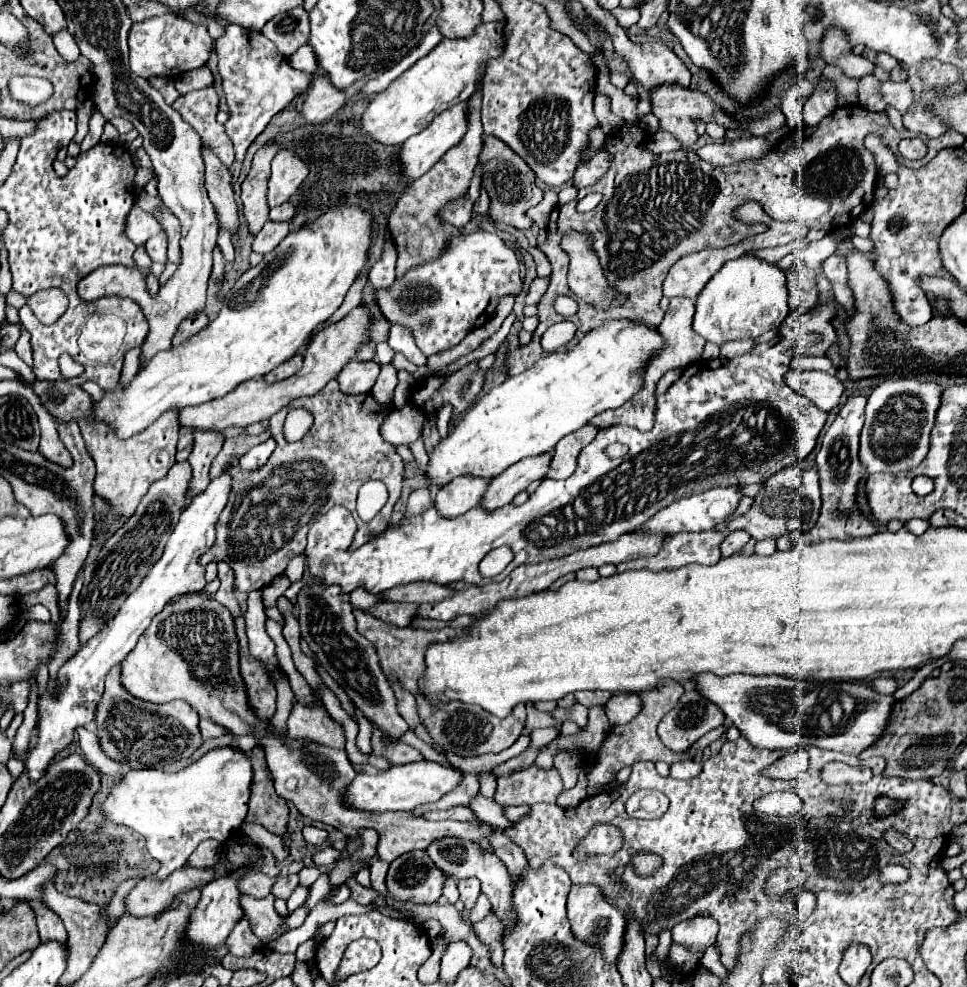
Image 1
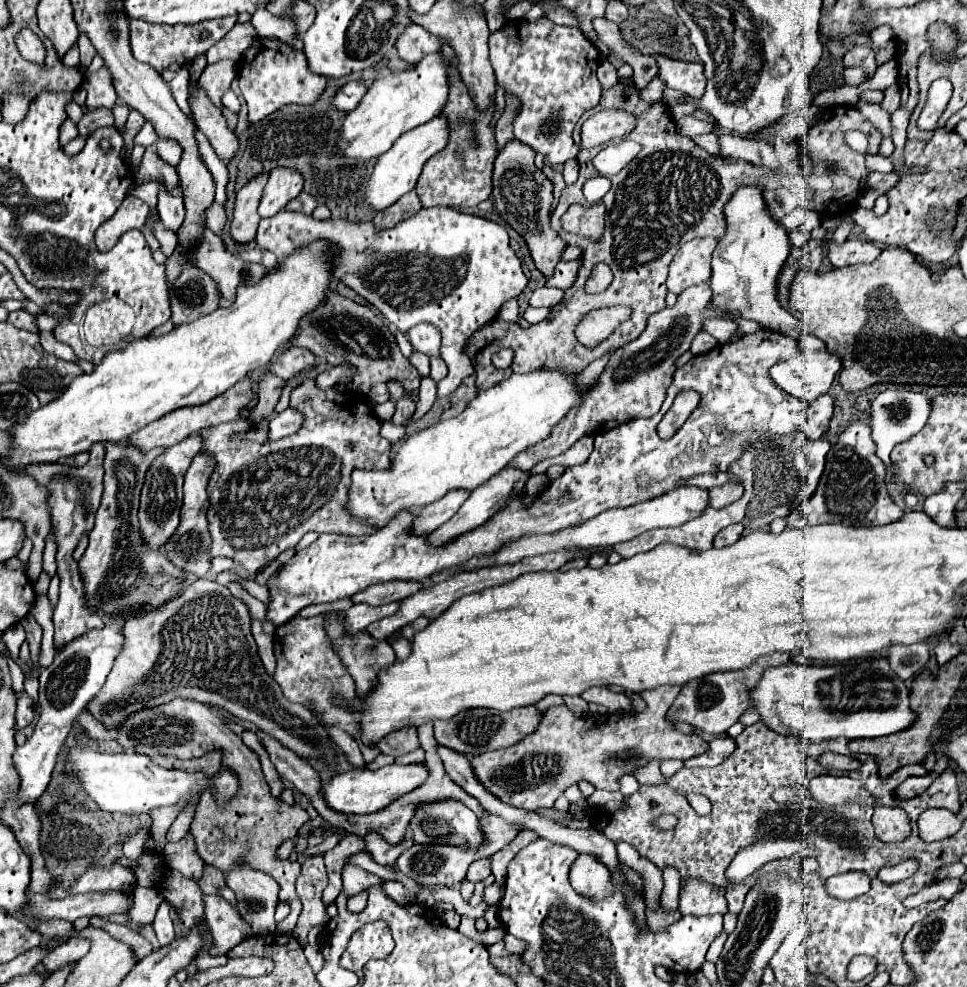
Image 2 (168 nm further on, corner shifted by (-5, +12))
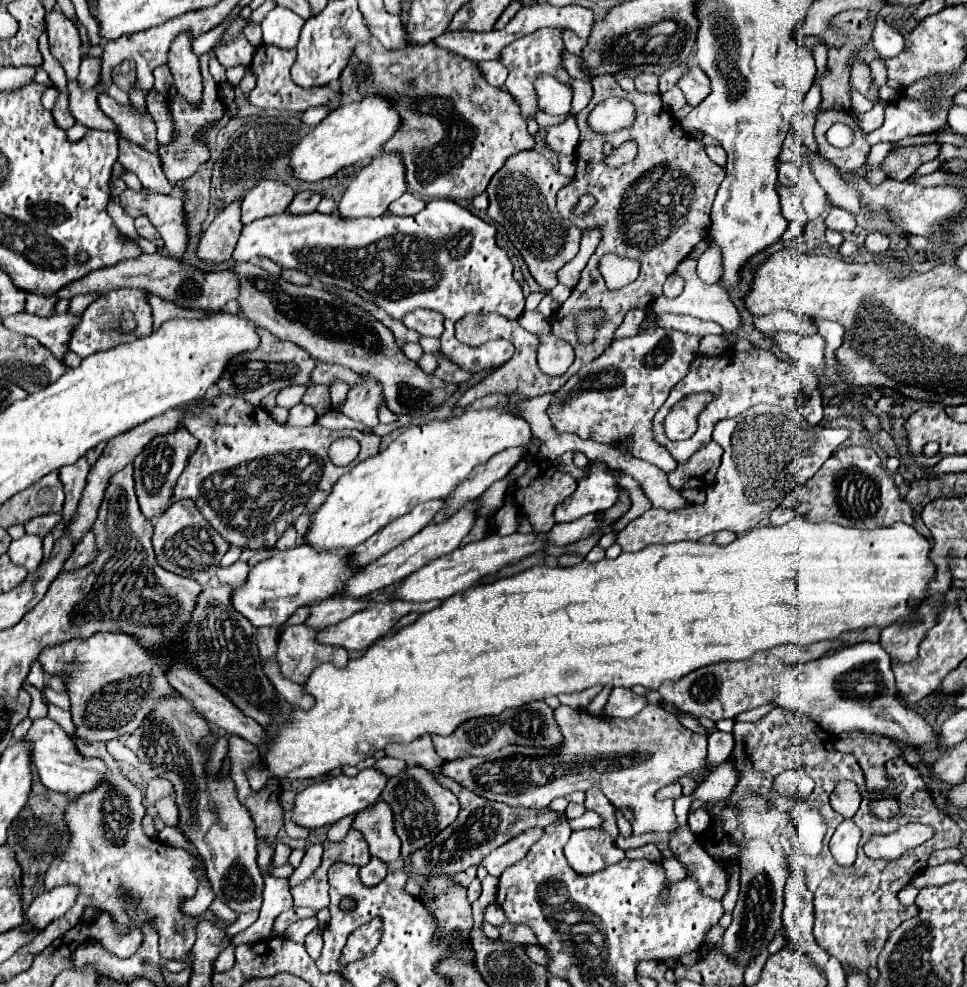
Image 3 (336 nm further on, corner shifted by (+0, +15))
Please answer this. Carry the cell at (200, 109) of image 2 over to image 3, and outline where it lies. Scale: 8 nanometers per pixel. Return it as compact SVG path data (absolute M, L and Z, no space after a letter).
M181 34L173 42L167 64L175 78L177 92L181 92L189 104L201 104L201 68L197 56L191 52L189 36Z

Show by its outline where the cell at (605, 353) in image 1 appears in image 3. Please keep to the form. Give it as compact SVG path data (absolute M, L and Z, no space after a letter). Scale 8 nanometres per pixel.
M507 394L505 406L465 412L459 418L431 420L403 430L385 450L359 462L337 480L333 492L315 512L305 542L317 550L355 548L421 502L449 496L473 468L485 464L493 454L511 446L525 446L531 440L531 428L519 412L521 400L525 398Z

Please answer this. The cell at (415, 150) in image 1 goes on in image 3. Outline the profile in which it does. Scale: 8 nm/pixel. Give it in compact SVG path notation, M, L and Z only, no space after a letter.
M379 154L377 158L367 164L357 178L349 184L349 188L343 194L343 200L339 204L339 214L343 218L361 218L361 216L381 216L387 212L387 206L397 200L401 194L405 194L407 184L405 184L405 166L401 164L401 156L385 156Z

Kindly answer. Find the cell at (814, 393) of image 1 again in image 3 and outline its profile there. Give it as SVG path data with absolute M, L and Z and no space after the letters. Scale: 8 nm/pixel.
M771 334L785 354L795 364L803 364L811 370L823 370L825 364L825 340L815 336L793 336L793 334Z

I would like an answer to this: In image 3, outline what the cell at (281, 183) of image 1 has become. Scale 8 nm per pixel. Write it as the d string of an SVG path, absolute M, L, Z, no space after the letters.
M261 180L249 190L241 204L241 222L251 224L257 218L265 218L271 214L281 214L287 210L295 196L291 186L285 186L277 180Z

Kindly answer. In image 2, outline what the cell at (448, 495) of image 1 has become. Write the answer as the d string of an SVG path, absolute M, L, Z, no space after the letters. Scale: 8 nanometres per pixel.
M450 491L450 495L446 495L446 499L440 499L438 503L424 507L414 517L414 525L410 527L410 531L416 537L432 533L434 529L438 529L442 523L446 523L462 507L462 503L468 499L468 495L470 493L466 493L466 491Z

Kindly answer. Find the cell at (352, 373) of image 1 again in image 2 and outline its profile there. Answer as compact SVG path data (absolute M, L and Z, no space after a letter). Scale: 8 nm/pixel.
M330 367L328 371L324 371L316 377L316 387L326 391L332 385L336 385L342 377L350 377L350 367Z

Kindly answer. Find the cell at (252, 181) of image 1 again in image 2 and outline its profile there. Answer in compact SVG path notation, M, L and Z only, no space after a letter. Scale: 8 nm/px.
M268 175L254 177L236 195L234 217L230 221L230 237L238 245L246 245L246 243L254 241L254 231L260 223L258 199L262 197L262 187L266 185L266 179L268 179Z

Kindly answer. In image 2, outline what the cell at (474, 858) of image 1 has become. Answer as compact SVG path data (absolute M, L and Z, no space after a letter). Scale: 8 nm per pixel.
M438 799L422 803L410 821L410 831L414 843L448 843L448 845L480 847L484 841L476 813L456 799Z

